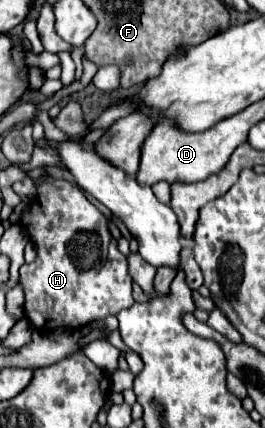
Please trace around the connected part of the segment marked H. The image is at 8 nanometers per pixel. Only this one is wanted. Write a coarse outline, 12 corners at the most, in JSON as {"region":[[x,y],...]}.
{"region":[[71,182],[37,184],[21,220],[35,328],[133,306],[107,218]]}

